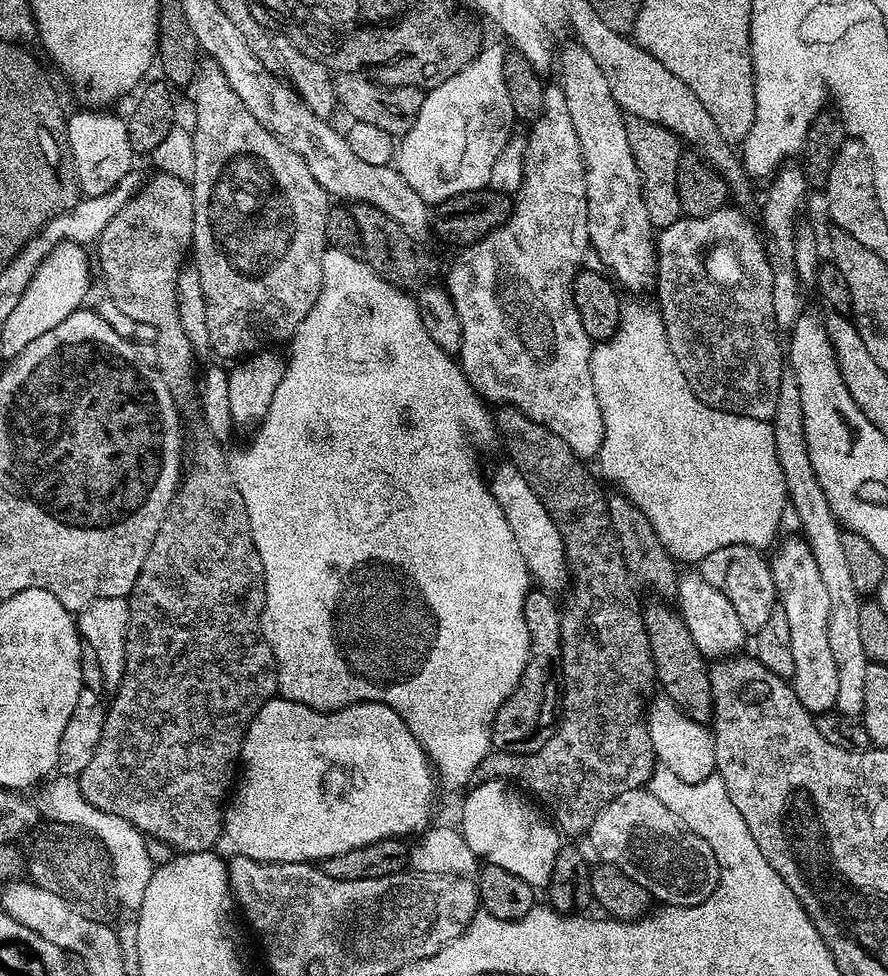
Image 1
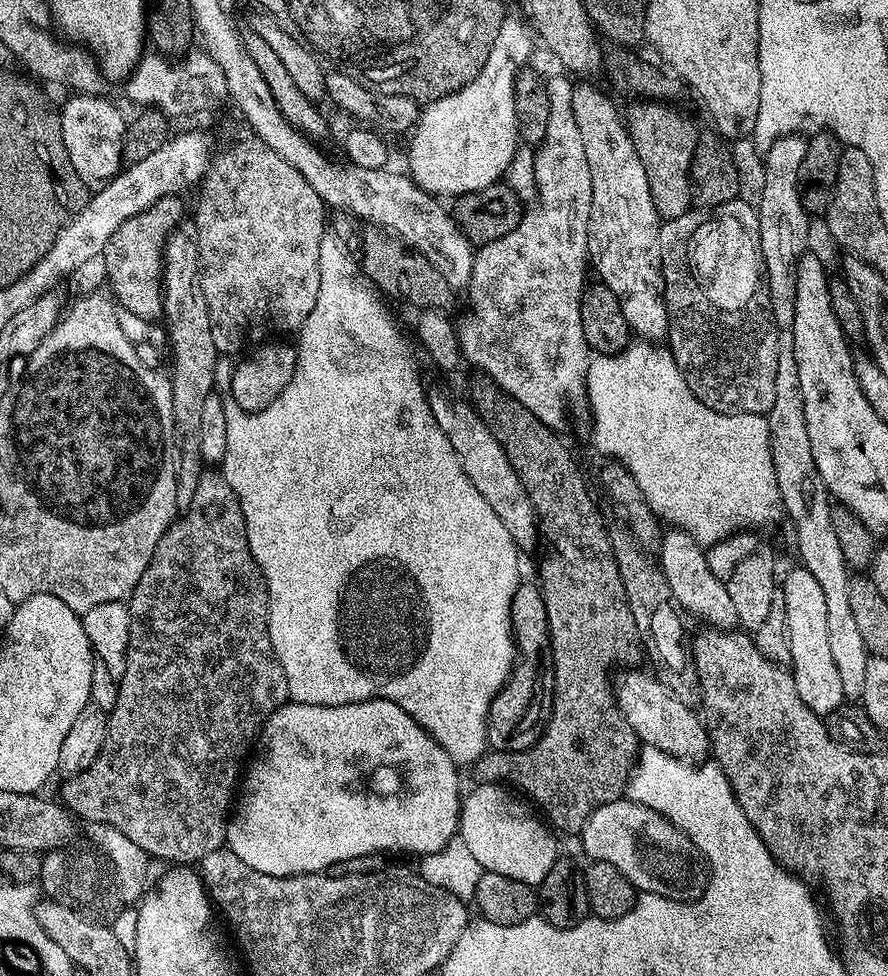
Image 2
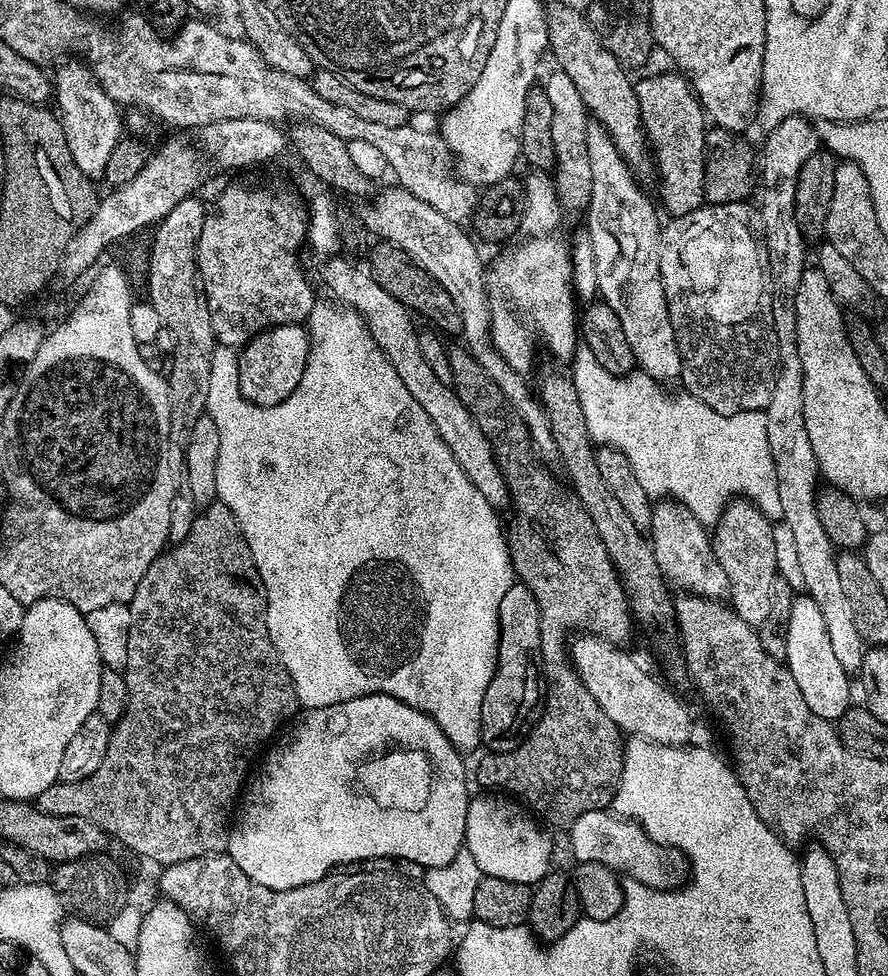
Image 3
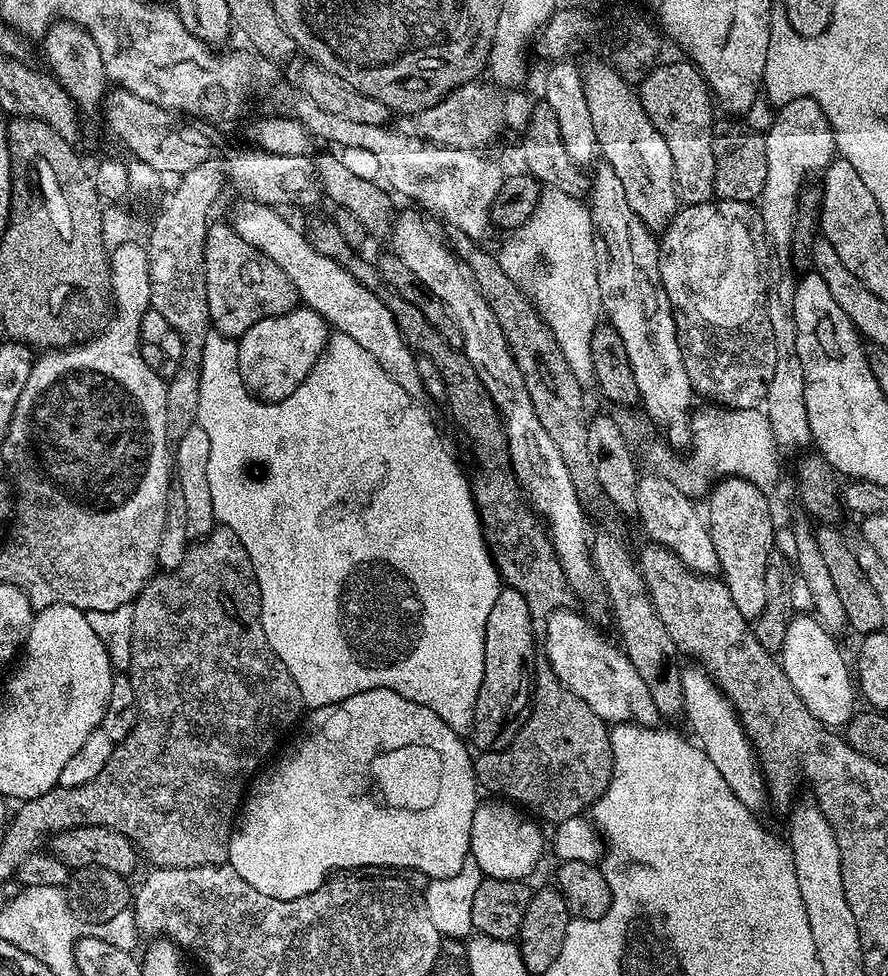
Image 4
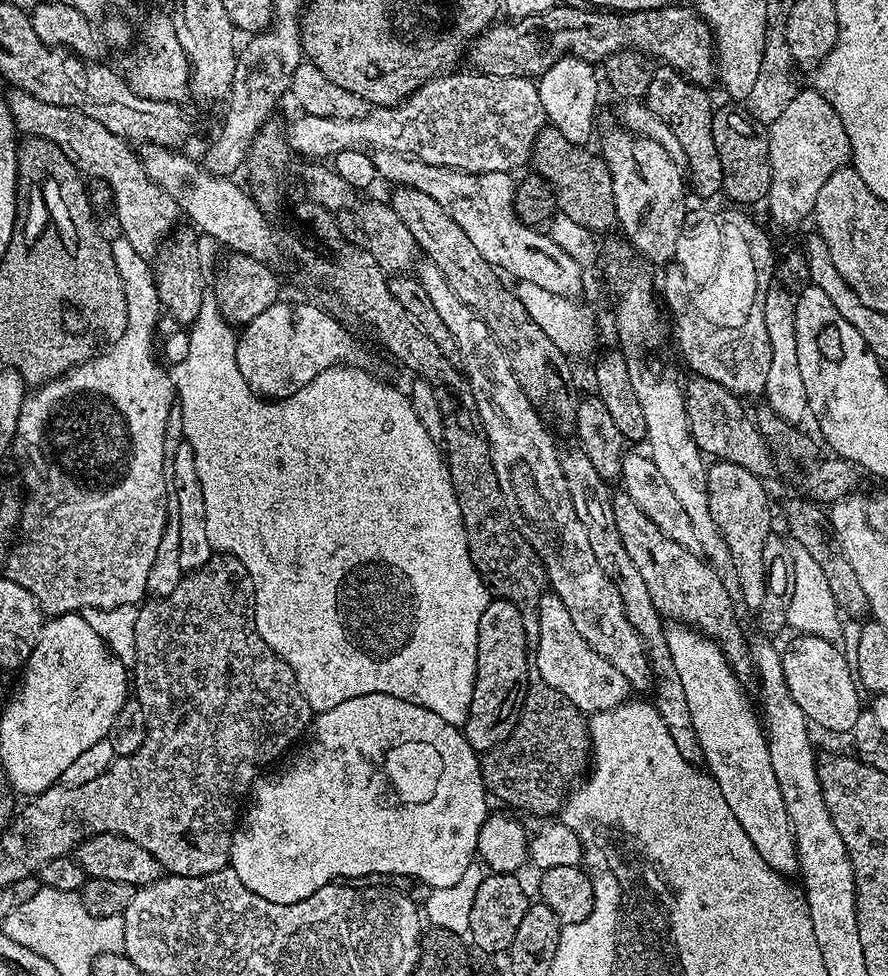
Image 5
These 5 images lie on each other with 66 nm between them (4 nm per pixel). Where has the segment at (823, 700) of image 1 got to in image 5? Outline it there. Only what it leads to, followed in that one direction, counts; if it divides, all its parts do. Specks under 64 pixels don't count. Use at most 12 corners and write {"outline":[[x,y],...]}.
{"outline":[[831,640],[783,653],[790,698],[815,727],[851,733],[862,692]]}

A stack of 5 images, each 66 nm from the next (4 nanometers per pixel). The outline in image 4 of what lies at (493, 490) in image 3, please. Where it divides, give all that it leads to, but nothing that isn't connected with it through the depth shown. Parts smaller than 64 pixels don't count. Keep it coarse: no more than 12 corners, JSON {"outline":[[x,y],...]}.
{"outline":[[267,208],[233,230],[290,278],[296,295],[406,390],[418,356],[370,289]]}

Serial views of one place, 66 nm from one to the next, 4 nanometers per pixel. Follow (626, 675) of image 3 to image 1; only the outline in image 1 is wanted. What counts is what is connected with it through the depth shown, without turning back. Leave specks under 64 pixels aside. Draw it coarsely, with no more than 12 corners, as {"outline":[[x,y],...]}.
{"outline":[[669,696],[647,705],[659,767],[691,784],[713,776],[711,731]]}

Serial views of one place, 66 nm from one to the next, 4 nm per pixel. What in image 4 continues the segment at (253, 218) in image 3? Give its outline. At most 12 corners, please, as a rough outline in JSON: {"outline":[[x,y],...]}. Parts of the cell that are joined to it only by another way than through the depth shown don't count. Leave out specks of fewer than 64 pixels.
{"outline":[[231,223],[211,225],[211,327],[239,338],[297,307],[296,287]]}

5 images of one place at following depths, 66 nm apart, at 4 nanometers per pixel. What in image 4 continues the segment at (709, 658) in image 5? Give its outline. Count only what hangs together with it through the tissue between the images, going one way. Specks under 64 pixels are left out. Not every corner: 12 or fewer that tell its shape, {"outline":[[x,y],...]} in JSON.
{"outline":[[699,666],[681,671],[684,716],[738,802],[770,793],[734,706]]}

